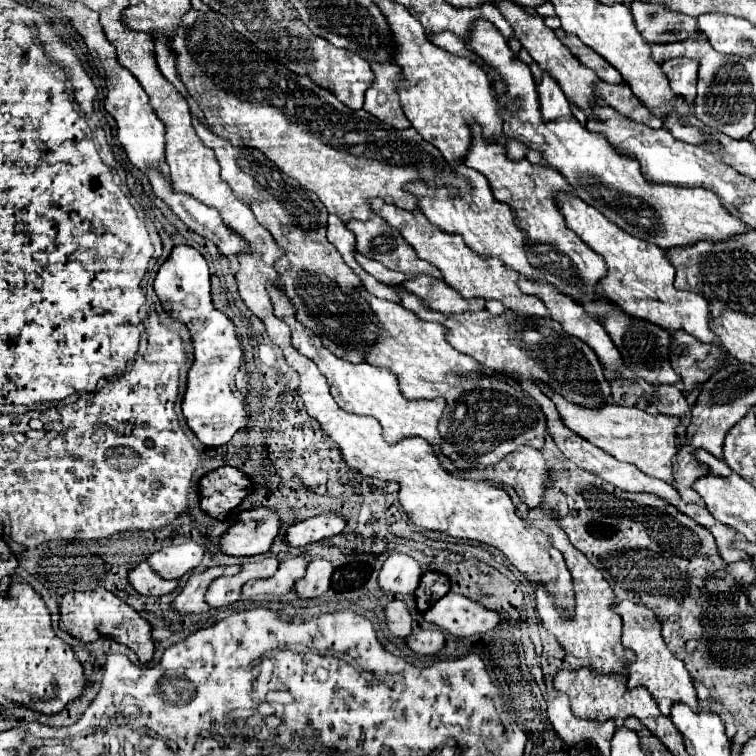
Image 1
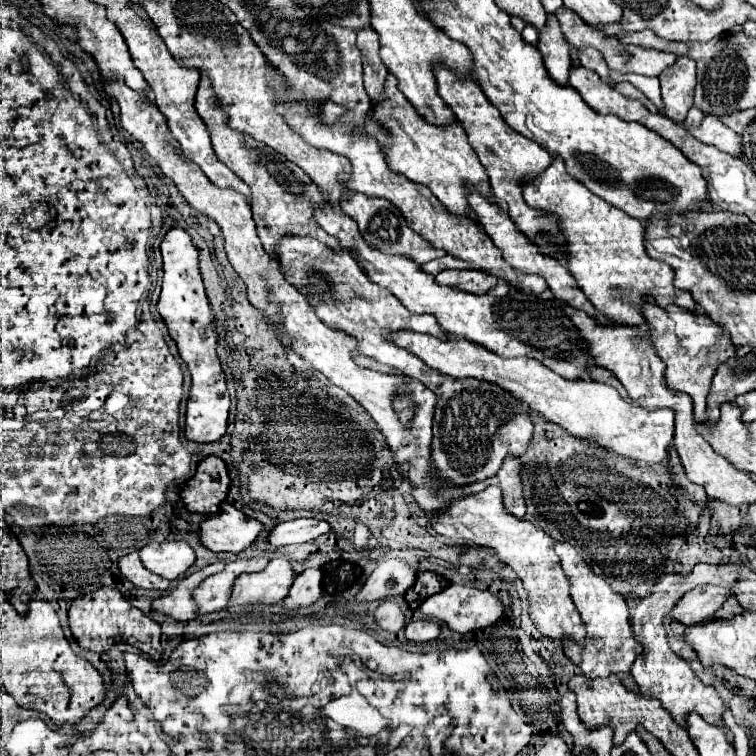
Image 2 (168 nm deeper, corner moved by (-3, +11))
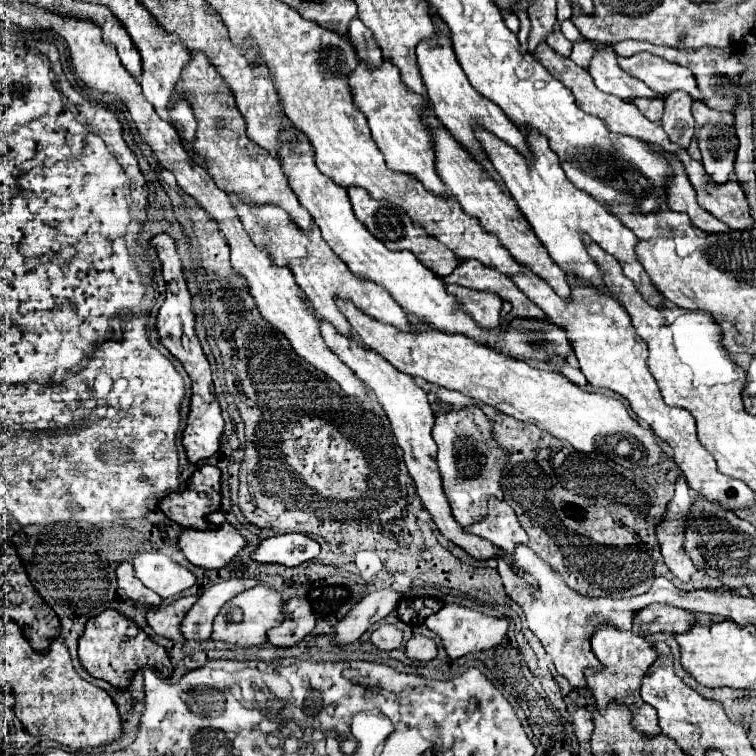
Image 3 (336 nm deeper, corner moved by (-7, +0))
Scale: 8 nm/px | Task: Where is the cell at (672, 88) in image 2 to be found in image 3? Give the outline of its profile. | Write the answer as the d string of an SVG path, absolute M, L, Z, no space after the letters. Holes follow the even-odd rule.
M671 92L665 102L665 114L661 120L669 140L673 140L675 144L679 144L685 150L689 148L689 142L695 134L691 102L693 102L691 96L687 96L685 92Z

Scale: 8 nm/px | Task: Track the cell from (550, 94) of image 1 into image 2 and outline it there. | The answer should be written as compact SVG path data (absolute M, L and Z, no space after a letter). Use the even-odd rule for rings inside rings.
M549 15L545 31L539 33L537 49L543 55L549 77L559 85L567 85L569 71L571 71L571 53L569 53L569 43L565 41L557 25L555 15Z

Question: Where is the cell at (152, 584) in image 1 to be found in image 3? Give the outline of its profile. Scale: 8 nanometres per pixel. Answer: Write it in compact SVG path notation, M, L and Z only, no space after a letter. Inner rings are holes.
M123 562L117 566L115 570L117 574L117 584L119 588L135 602L145 604L145 606L159 606L161 604L161 596L155 594L153 590L149 590L147 586L143 586L135 576L133 576L133 566L129 562Z

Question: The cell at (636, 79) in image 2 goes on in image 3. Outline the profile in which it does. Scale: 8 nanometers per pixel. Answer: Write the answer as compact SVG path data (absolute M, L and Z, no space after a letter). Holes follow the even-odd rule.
M597 48L587 72L595 80L595 86L603 92L615 94L623 100L635 98L635 96L655 96L655 92L645 86L641 80L627 76L619 64L617 64L617 54L613 48Z

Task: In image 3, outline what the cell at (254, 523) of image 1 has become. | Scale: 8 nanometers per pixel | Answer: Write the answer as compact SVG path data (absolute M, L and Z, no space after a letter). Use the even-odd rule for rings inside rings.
M213 512L209 524L217 528L183 530L179 534L179 550L199 568L223 568L245 546L245 538L225 520L223 512Z

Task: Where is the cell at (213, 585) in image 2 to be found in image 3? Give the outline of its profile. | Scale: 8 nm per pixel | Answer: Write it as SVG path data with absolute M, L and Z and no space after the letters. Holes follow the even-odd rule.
M231 578L231 580L219 582L211 588L207 588L199 596L195 606L185 614L183 624L181 624L181 634L187 640L209 640L213 618L219 614L221 606L225 602L229 602L233 596L237 596L243 590L249 590L253 586L257 586L257 580Z

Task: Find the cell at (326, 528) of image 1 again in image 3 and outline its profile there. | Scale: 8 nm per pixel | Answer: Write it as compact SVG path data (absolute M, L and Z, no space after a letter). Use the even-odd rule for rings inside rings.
M281 534L267 538L251 554L259 564L281 564L281 566L299 566L311 562L319 554L319 544L303 534Z

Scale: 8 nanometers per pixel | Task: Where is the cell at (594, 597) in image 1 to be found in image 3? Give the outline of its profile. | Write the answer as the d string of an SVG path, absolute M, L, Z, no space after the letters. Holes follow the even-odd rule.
M607 624L597 628L591 644L593 644L593 652L595 652L597 660L603 664L603 670L587 672L587 684L589 684L589 690L593 692L593 696L597 700L599 712L603 712L609 706L609 702L625 704L629 708L635 706L637 710L631 710L633 728L637 728L641 734L645 734L649 738L657 736L661 732L657 726L657 712L653 710L653 706L645 704L639 696L643 676L649 670L649 666L657 660L657 652L653 650L653 644L649 644L645 638L641 638L633 632L621 632L613 626L607 626Z

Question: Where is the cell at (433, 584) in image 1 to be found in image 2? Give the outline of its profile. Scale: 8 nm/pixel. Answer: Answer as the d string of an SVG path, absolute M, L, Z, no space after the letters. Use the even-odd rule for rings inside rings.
M421 571L417 573L417 581L415 585L405 593L405 599L409 603L411 609L417 609L421 601L425 601L427 597L443 591L449 585L449 581L433 571Z

